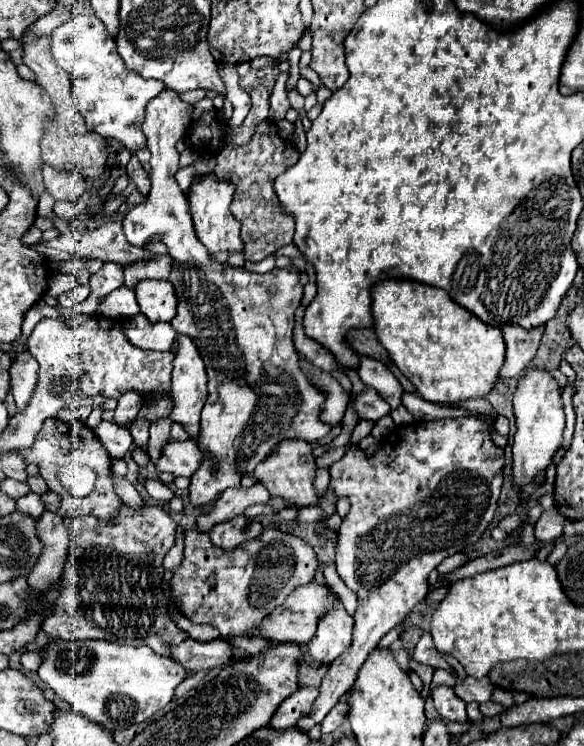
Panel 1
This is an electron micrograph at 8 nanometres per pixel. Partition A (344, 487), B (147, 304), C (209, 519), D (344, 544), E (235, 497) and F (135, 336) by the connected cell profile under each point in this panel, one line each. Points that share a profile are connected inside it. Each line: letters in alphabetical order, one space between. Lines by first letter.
A D
B
C E
F

